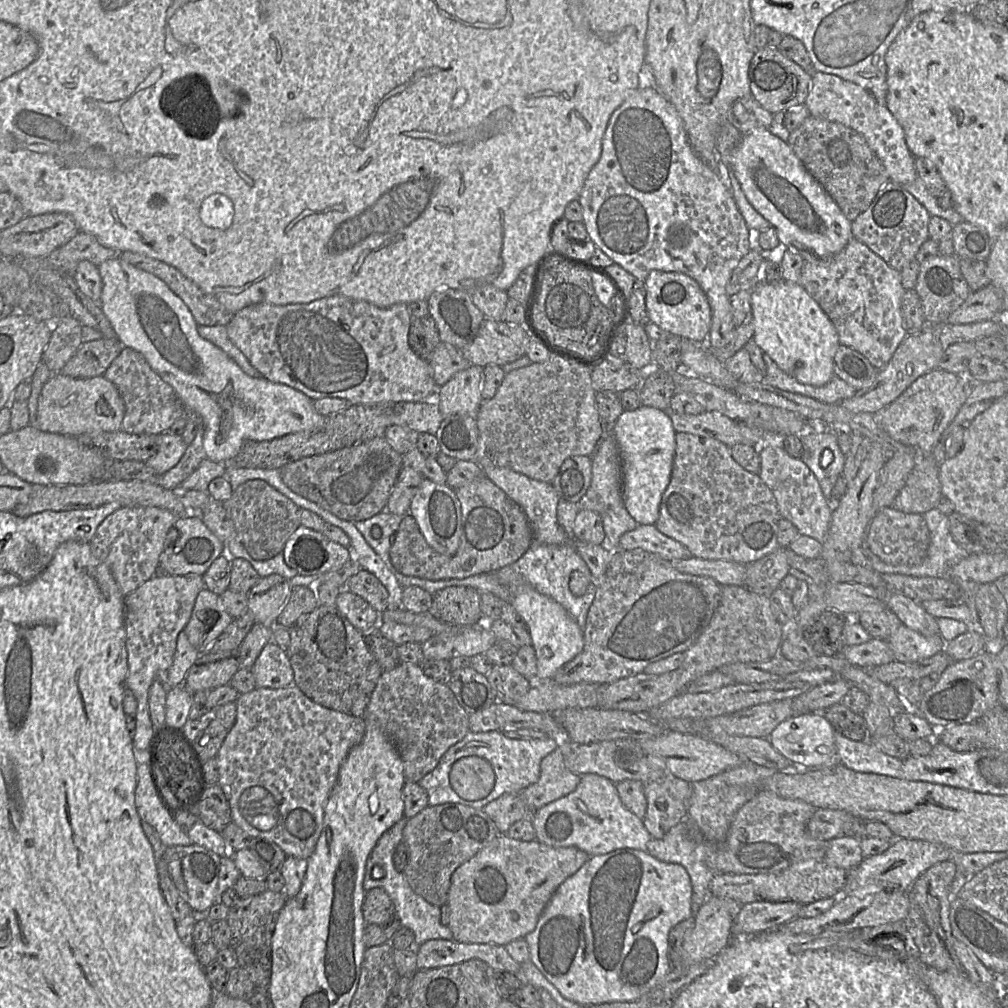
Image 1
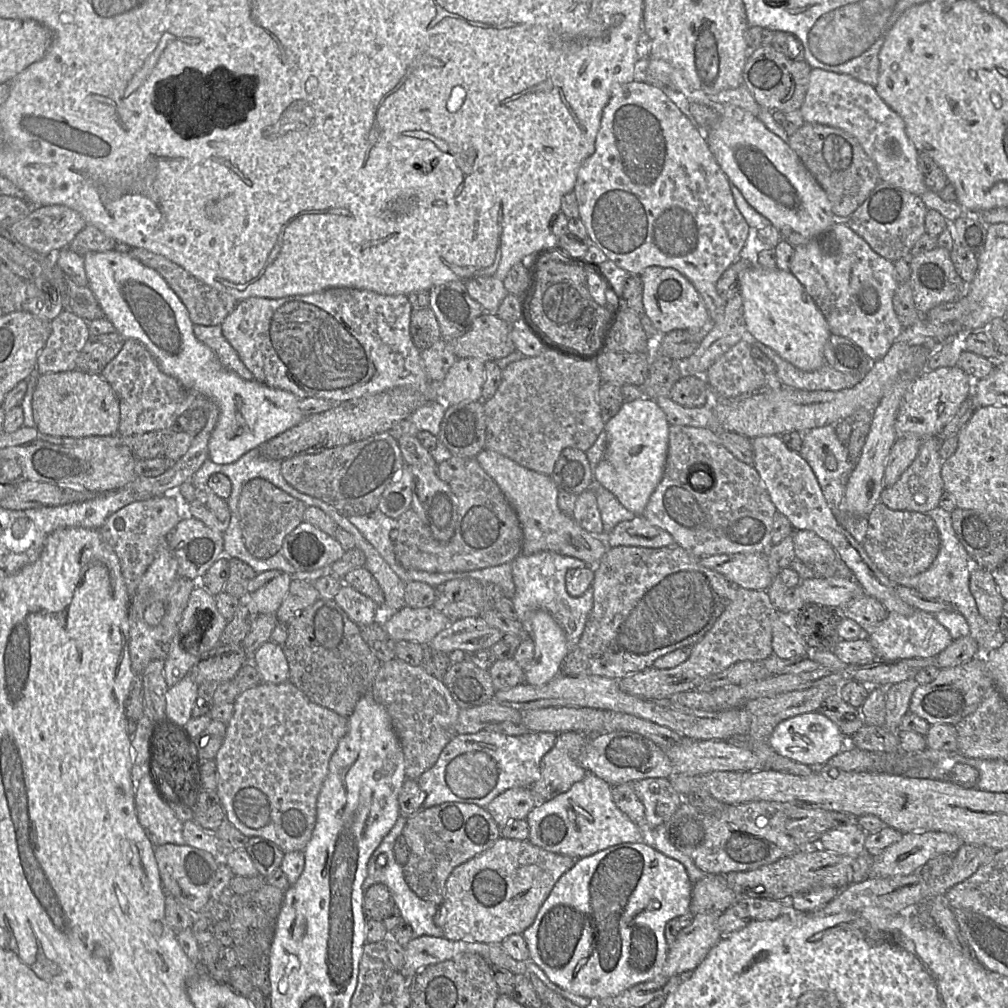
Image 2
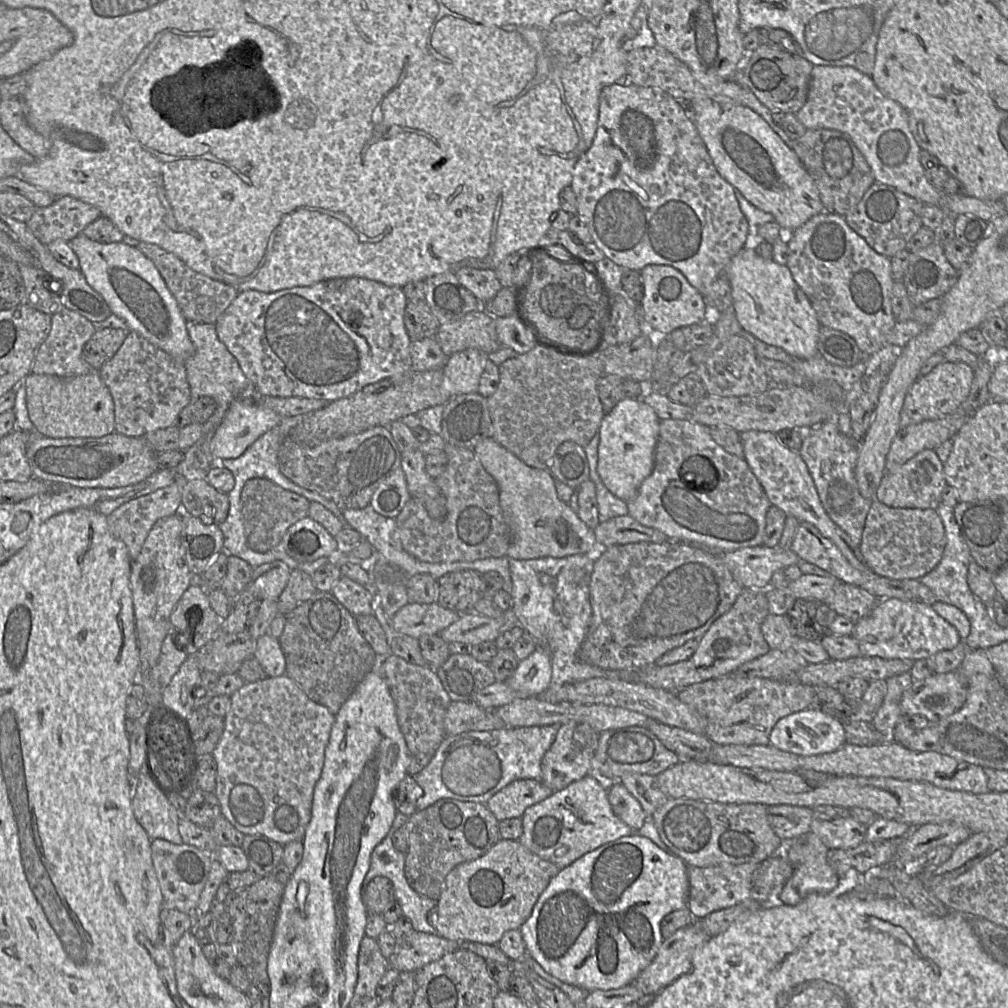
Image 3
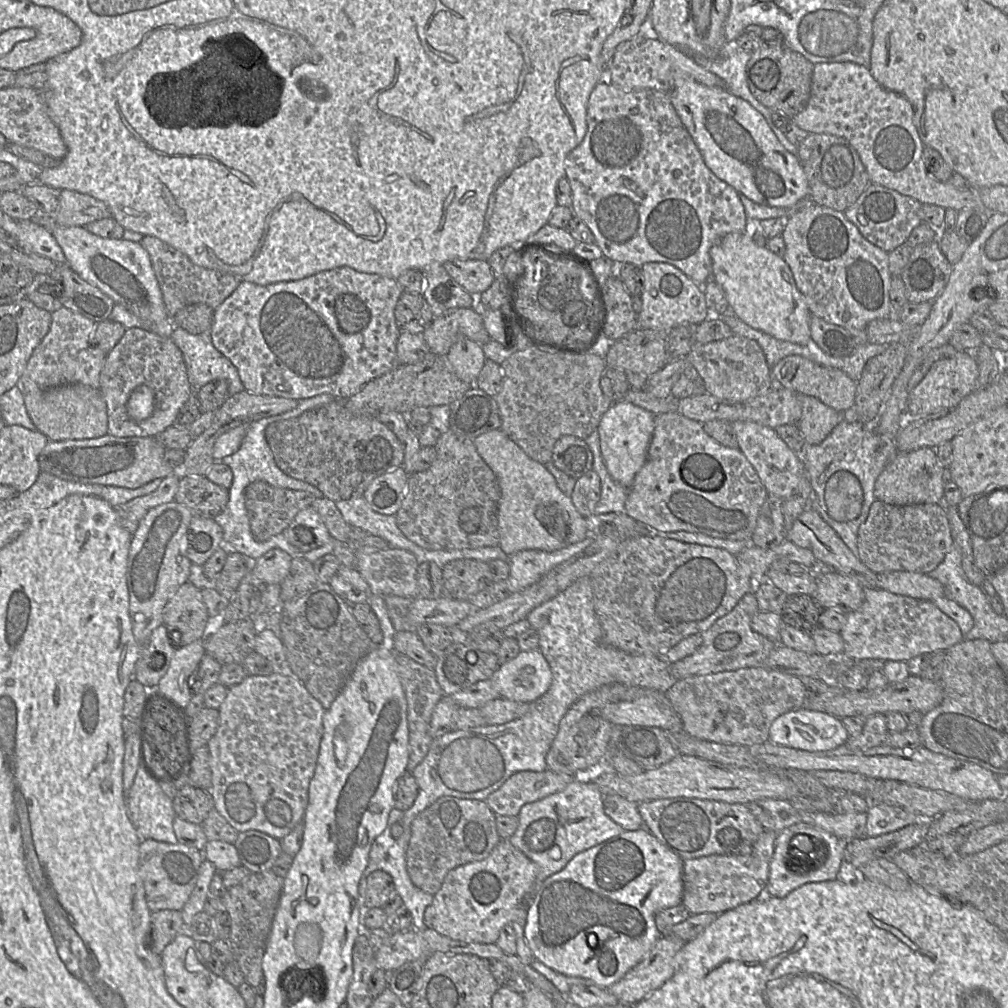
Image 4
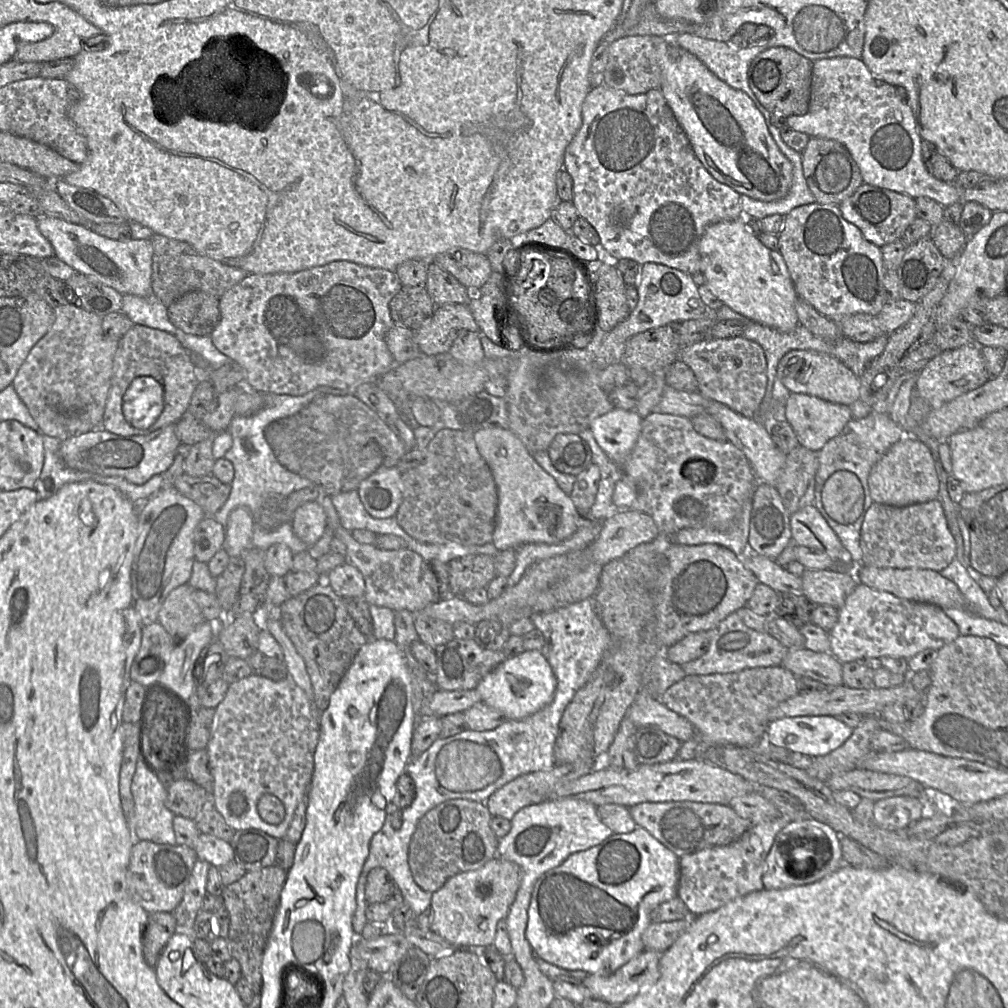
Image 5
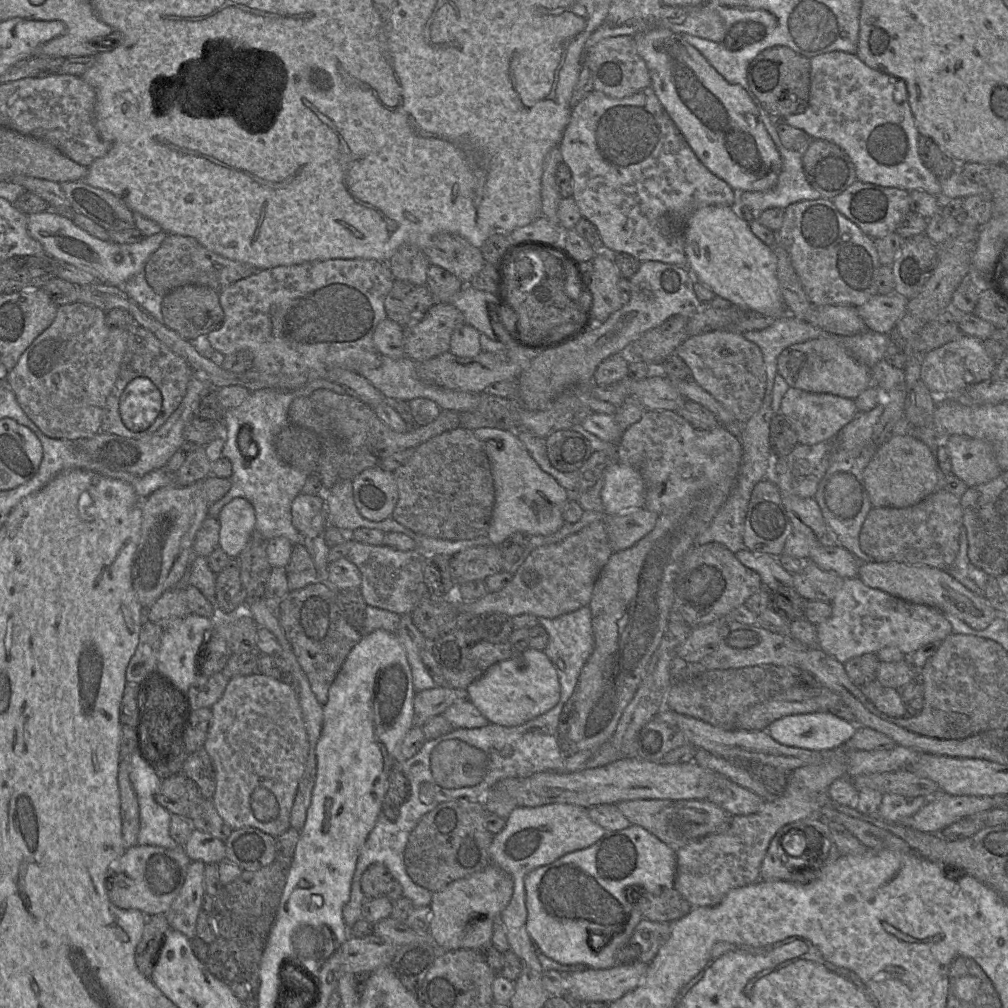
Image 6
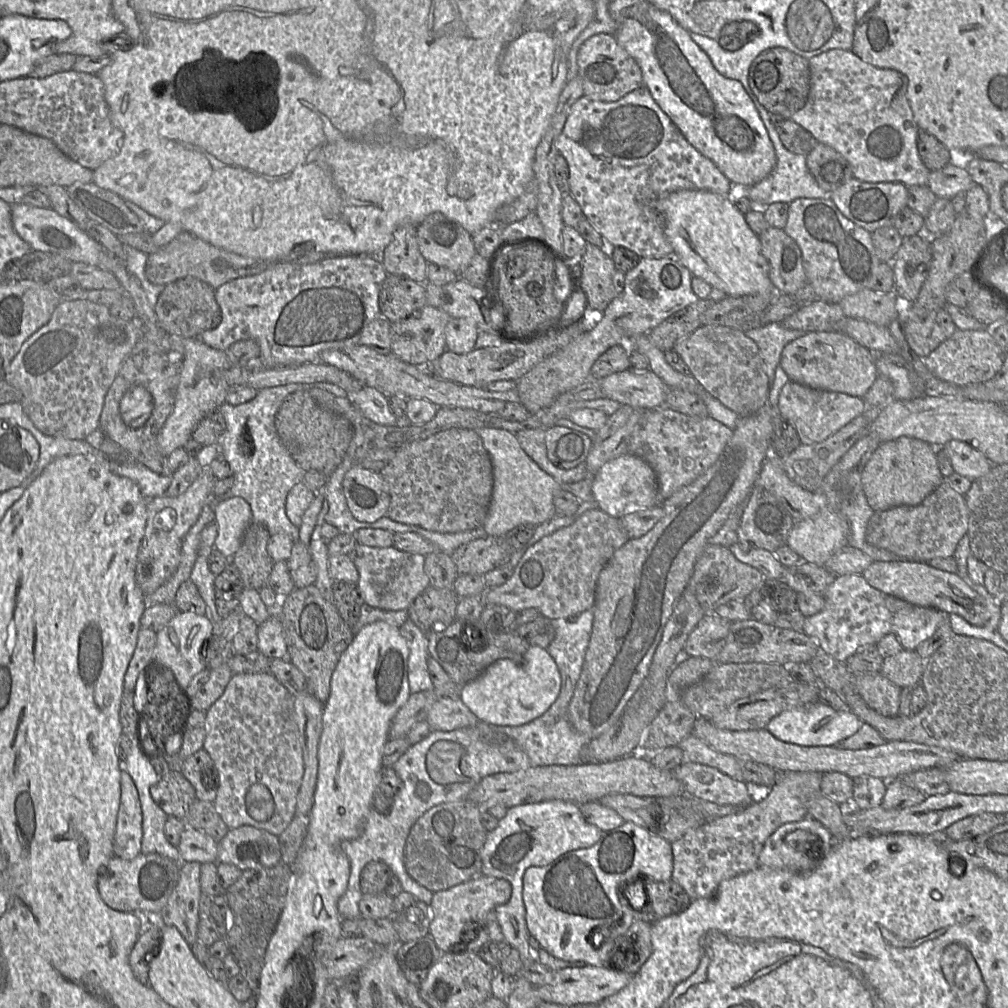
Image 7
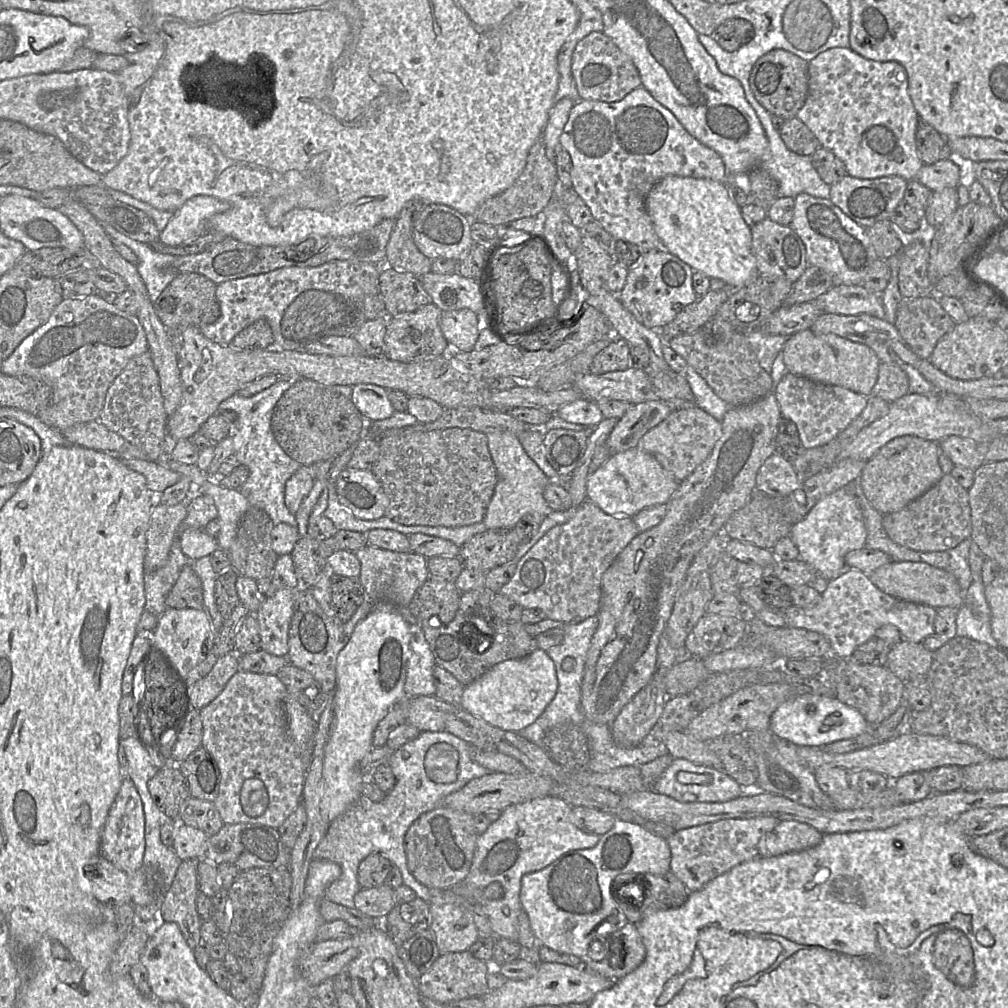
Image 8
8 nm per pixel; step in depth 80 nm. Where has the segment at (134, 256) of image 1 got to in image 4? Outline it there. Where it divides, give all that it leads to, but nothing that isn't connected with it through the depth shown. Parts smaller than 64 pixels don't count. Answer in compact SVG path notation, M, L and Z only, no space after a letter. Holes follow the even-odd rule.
M144 236L139 243L150 256L163 301L171 319L177 311L191 304L203 303L214 310L217 309L242 281L234 274L194 264L182 251L155 236Z

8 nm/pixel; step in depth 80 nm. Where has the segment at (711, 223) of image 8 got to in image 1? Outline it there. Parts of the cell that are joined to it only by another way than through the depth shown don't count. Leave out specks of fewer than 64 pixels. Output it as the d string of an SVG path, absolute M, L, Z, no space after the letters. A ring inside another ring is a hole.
M758 278L758 281L753 286L753 292L752 292L752 295L751 295L751 308L752 308L752 314L753 314L753 329L754 329L754 333L753 333L753 338L752 339L756 342L756 344L760 347L760 349L764 353L766 353L777 364L777 366L782 371L784 371L789 376L795 378L798 382L800 382L802 384L811 385L811 386L814 386L814 387L824 386L834 377L834 375L835 375L835 373L834 373L834 356L835 356L836 351L837 351L837 349L838 349L838 347L840 345L838 333L837 333L834 325L832 324L832 322L828 318L828 316L821 309L821 307L817 304L817 302L808 294L808 292L799 283L795 284L795 283L789 283L789 282L786 282L786 281L781 281L778 284L769 284L769 283L766 283L766 282L759 282L759 278Z

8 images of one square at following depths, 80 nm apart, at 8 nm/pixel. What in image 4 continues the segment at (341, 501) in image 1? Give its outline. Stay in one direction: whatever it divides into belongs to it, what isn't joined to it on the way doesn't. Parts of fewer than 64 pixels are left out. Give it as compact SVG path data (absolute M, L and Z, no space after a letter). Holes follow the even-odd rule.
M342 400L270 424L265 439L280 470L315 486L334 502L363 496L375 478L402 467L405 453L402 442L382 422L350 412Z

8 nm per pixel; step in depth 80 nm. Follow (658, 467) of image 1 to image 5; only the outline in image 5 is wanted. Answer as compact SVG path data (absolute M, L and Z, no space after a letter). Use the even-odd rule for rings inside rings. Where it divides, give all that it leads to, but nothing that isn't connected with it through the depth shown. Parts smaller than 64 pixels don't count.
M614 408L596 418L590 430L609 459L622 467L635 447L642 421L636 411Z

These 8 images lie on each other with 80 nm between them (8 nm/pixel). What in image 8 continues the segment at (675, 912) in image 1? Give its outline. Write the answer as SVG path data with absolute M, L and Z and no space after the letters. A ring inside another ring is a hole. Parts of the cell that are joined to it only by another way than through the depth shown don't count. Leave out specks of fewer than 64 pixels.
M616 819L613 827L600 836L594 847L569 851L545 868L526 873L522 877L520 889L522 910L527 913L540 946L585 958L588 957L591 944L591 959L598 960L606 956L608 961L614 943L610 936L628 923L616 896L617 887L643 874L664 875L670 871L670 862L671 851L665 839L653 835L639 824Z

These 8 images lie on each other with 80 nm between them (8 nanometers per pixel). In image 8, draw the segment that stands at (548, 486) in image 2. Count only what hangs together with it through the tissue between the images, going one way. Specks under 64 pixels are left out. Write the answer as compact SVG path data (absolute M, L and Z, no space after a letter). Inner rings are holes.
M492 432L486 435L497 471L497 485L483 520L487 529L514 528L525 514L547 515L552 511L544 497L544 490L551 480L527 455L518 436L510 432Z

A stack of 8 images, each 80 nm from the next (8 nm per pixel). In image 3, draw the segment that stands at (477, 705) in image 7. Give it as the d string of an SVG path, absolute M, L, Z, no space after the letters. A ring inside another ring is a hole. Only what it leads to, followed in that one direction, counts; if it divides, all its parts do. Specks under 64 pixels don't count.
M537 647L529 657L519 662L506 683L521 696L538 697L549 688L551 678L550 654Z

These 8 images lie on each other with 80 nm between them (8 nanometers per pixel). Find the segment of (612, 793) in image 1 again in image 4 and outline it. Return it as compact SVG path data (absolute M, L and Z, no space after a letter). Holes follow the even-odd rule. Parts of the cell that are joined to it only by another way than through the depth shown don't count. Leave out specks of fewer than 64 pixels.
M574 780L563 790L539 801L524 805L518 816L518 827L508 841L538 867L537 884L550 875L562 870L578 853L601 844L624 832L604 811L604 796L594 782Z

